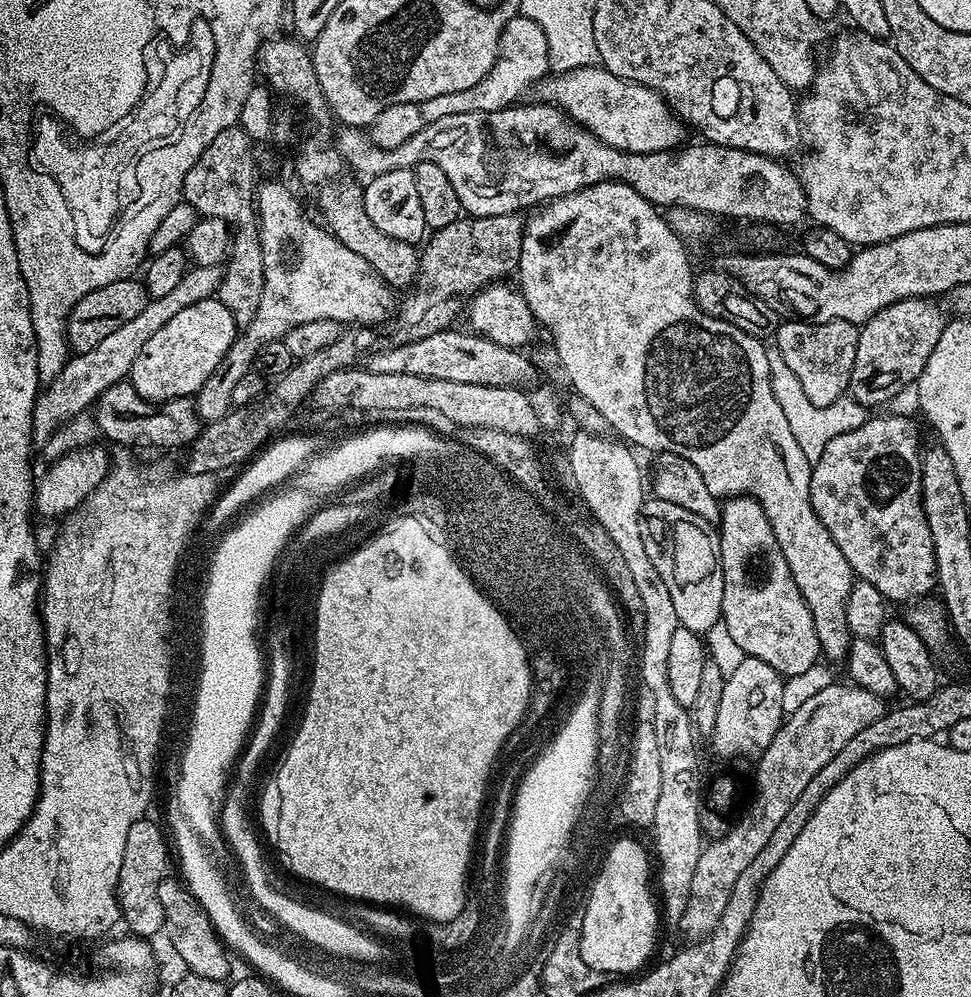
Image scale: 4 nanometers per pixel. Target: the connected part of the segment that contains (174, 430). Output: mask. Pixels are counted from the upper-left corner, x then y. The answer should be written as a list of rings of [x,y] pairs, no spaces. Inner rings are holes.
[[[121,382],[107,388],[94,405],[94,419],[99,435],[113,440],[116,444],[137,444],[140,448],[181,448],[187,449],[198,438],[202,421],[193,397],[179,396],[163,401],[153,412],[144,412],[141,416],[128,416],[128,396],[130,388]]]

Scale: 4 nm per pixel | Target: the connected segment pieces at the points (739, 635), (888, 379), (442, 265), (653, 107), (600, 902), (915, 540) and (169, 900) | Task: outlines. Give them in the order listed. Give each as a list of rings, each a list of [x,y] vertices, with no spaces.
[[[734,496],[725,499],[723,504],[720,528],[718,524],[720,569],[724,575],[720,611],[722,622],[726,630],[730,630],[734,642],[742,646],[744,656],[753,656],[766,662],[766,666],[774,666],[774,670],[785,678],[804,676],[815,666],[816,659],[819,661],[822,656],[818,633],[814,630],[814,618],[810,618],[810,610],[790,574],[790,566],[786,566],[778,538],[774,538],[770,518],[766,518],[766,510],[762,510],[762,506],[752,496]]]
[[[932,298],[919,300],[899,300],[886,306],[874,318],[870,318],[860,328],[858,334],[858,354],[854,354],[854,370],[850,370],[850,382],[847,395],[853,396],[860,404],[872,408],[875,404],[884,404],[892,400],[903,388],[911,389],[926,366],[926,360],[934,352],[939,338],[942,337],[946,316]]]
[[[511,212],[461,218],[450,222],[450,226],[435,229],[420,252],[420,275],[407,293],[409,296],[399,301],[394,315],[383,326],[360,332],[360,348],[366,348],[368,354],[382,352],[393,344],[449,331],[460,300],[467,301],[486,286],[503,281],[519,269],[525,223],[523,215]]]
[[[602,66],[549,74],[535,85],[535,99],[565,112],[595,139],[619,152],[667,152],[681,143],[682,121],[667,100],[652,88],[610,74]]]
[[[617,838],[614,858],[608,864],[606,878],[600,880],[596,893],[587,897],[580,949],[582,962],[586,962],[586,966],[595,972],[613,972],[616,978],[639,973],[656,948],[658,900],[654,895],[653,881],[652,884],[648,881],[648,856],[650,860],[649,849],[647,852],[638,841]]]
[[[876,416],[865,424],[849,427],[846,434],[838,434],[838,438],[830,438],[826,442],[826,450],[812,464],[812,477],[810,478],[810,502],[814,506],[814,514],[830,530],[830,538],[838,542],[838,550],[846,554],[846,562],[850,562],[853,573],[859,579],[870,582],[870,586],[878,586],[878,590],[884,595],[885,601],[908,600],[915,602],[929,595],[928,591],[936,588],[936,559],[934,558],[934,542],[930,538],[930,526],[926,526],[926,514],[920,501],[920,458],[922,455],[922,443],[920,444],[920,432],[912,420],[904,416]]]
[[[165,878],[157,886],[158,899],[162,902],[162,911],[165,914],[163,935],[168,935],[168,940],[172,943],[177,958],[188,967],[185,969],[191,975],[227,981],[229,979],[229,953],[226,951],[224,941],[216,933],[216,928],[210,922],[206,910],[202,910],[202,906],[194,899],[187,887],[179,879],[176,880]]]

